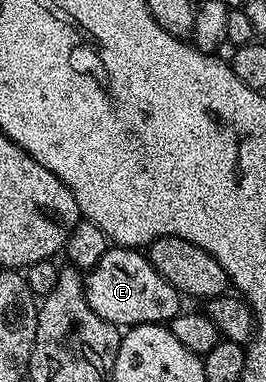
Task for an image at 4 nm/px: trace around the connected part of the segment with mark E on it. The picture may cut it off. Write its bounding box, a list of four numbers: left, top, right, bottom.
[86,246,181,326]

